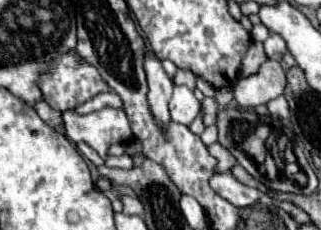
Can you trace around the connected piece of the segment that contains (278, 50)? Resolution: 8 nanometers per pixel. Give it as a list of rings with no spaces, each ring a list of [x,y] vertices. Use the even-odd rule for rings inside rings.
[[[270,33],[270,37],[264,41],[264,49],[266,49],[268,59],[274,59],[278,63],[282,61],[282,55],[288,51],[286,49],[286,41],[276,33]]]

